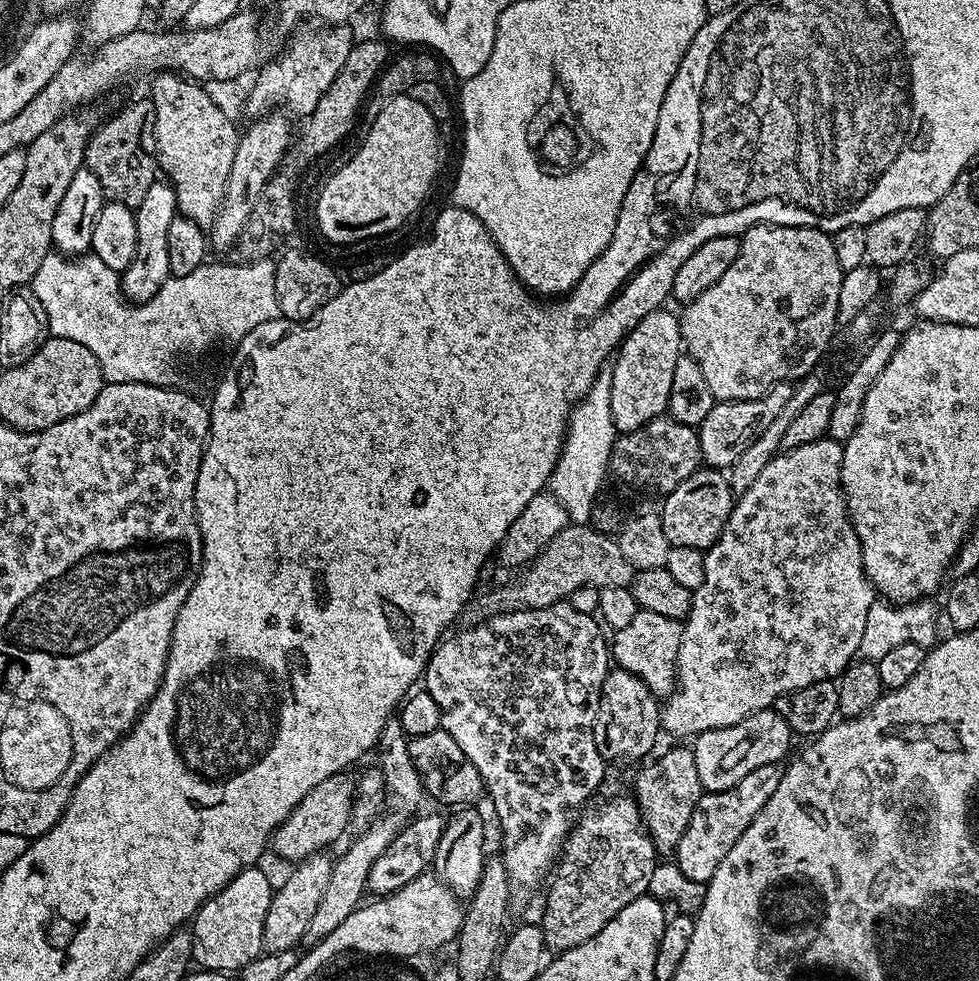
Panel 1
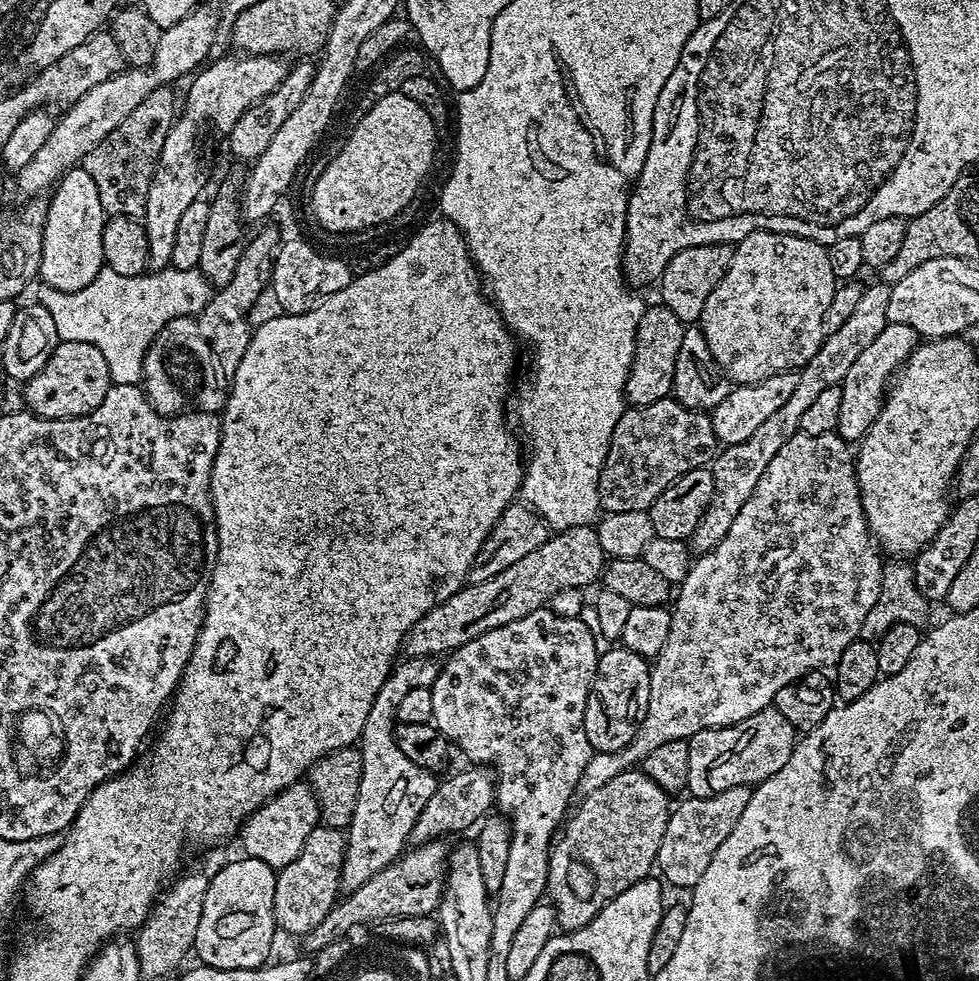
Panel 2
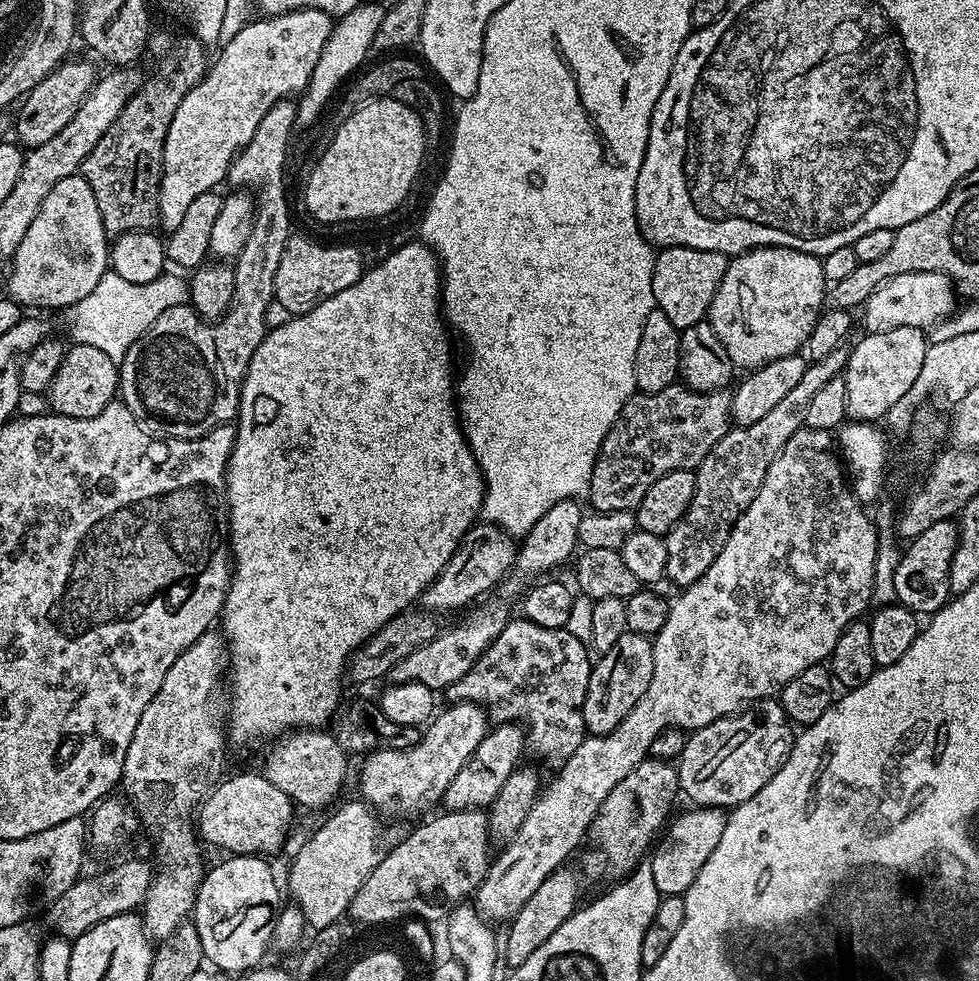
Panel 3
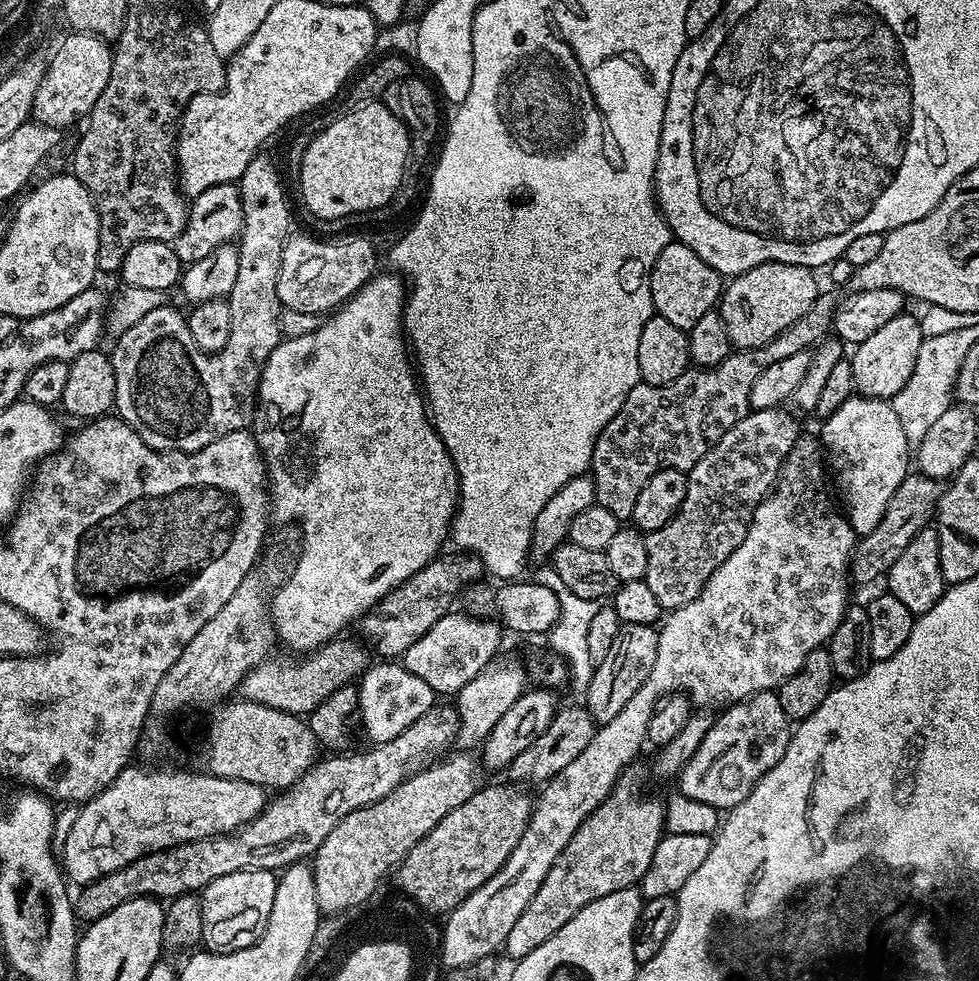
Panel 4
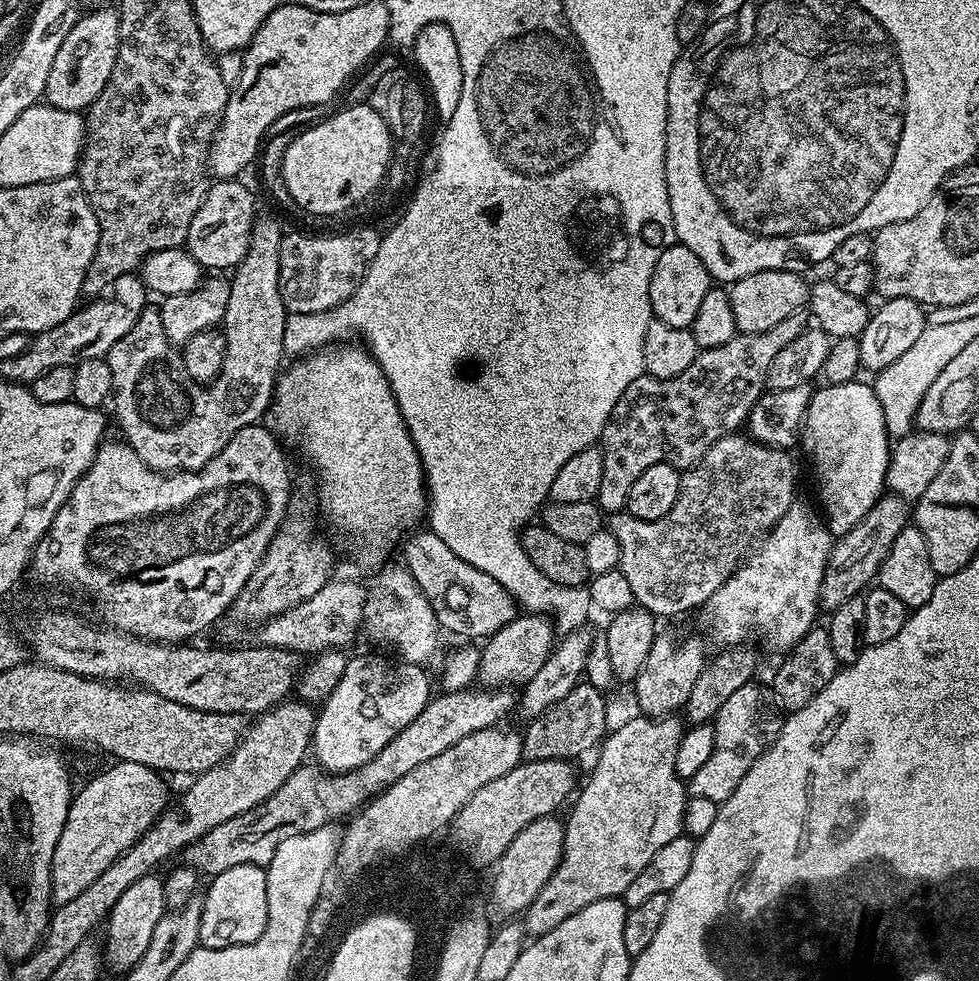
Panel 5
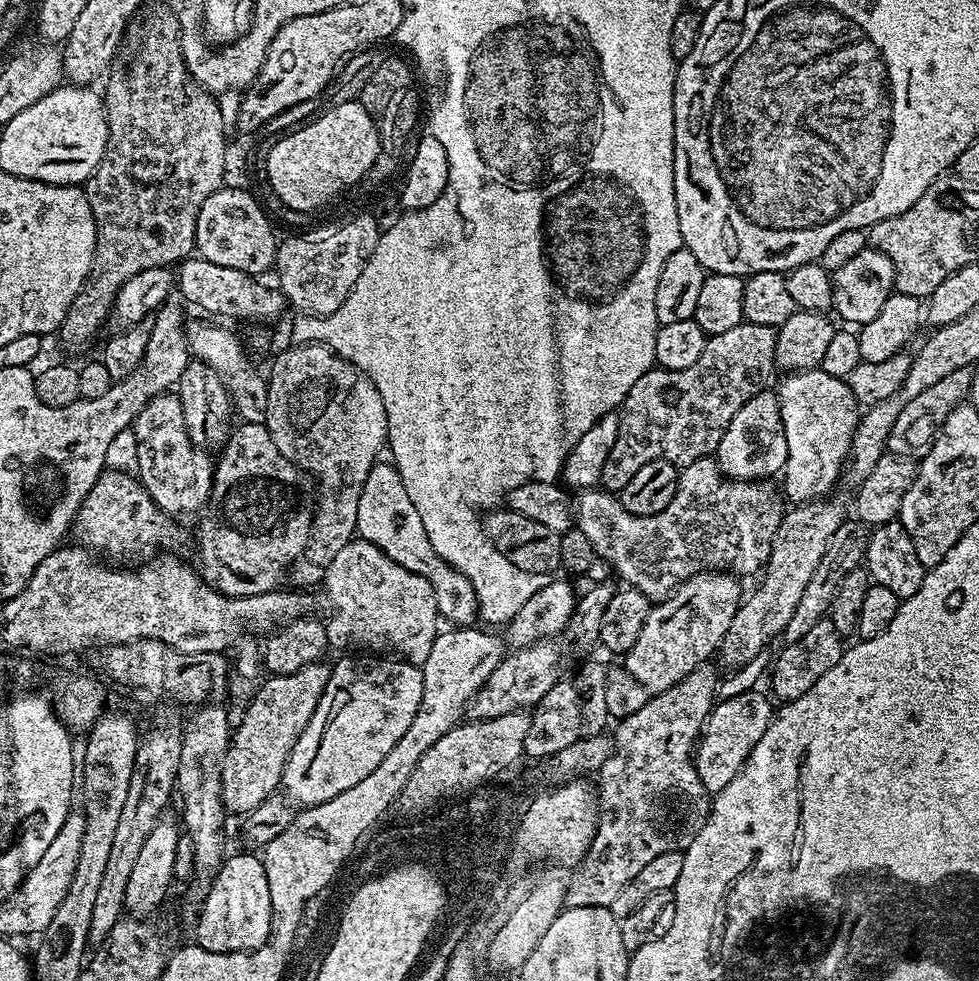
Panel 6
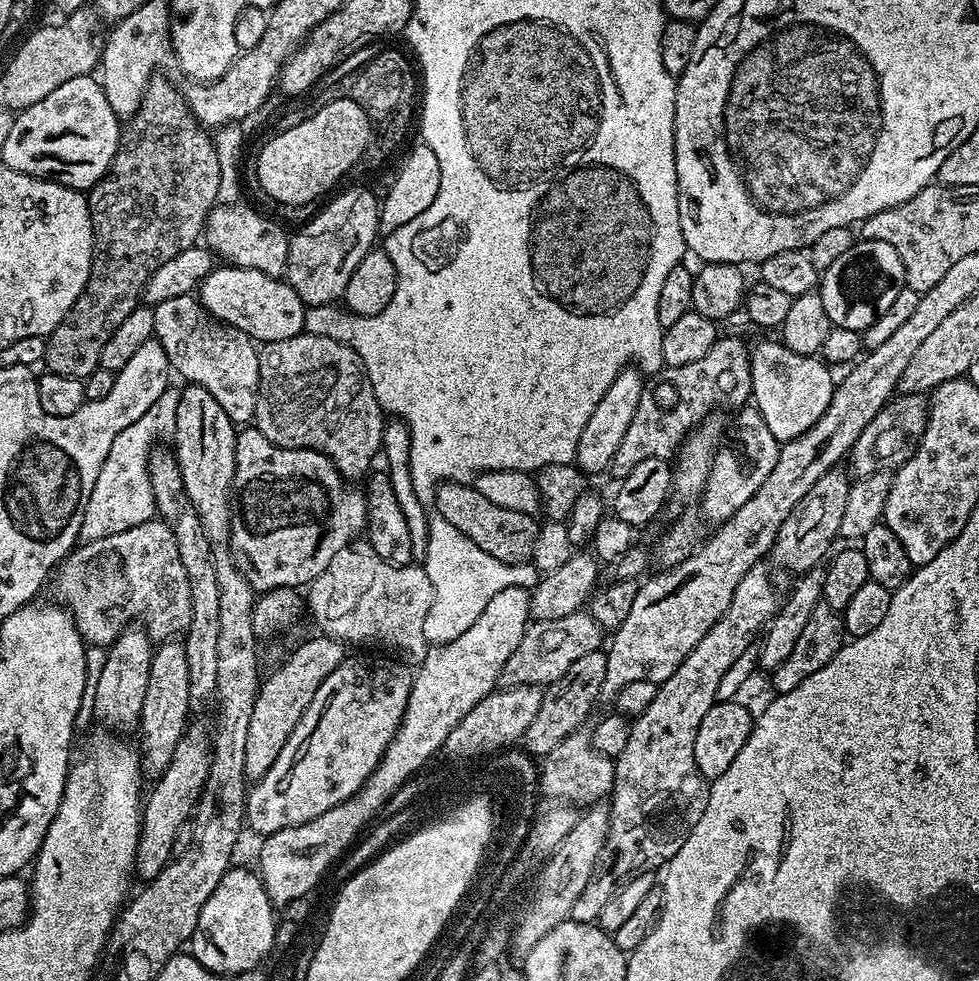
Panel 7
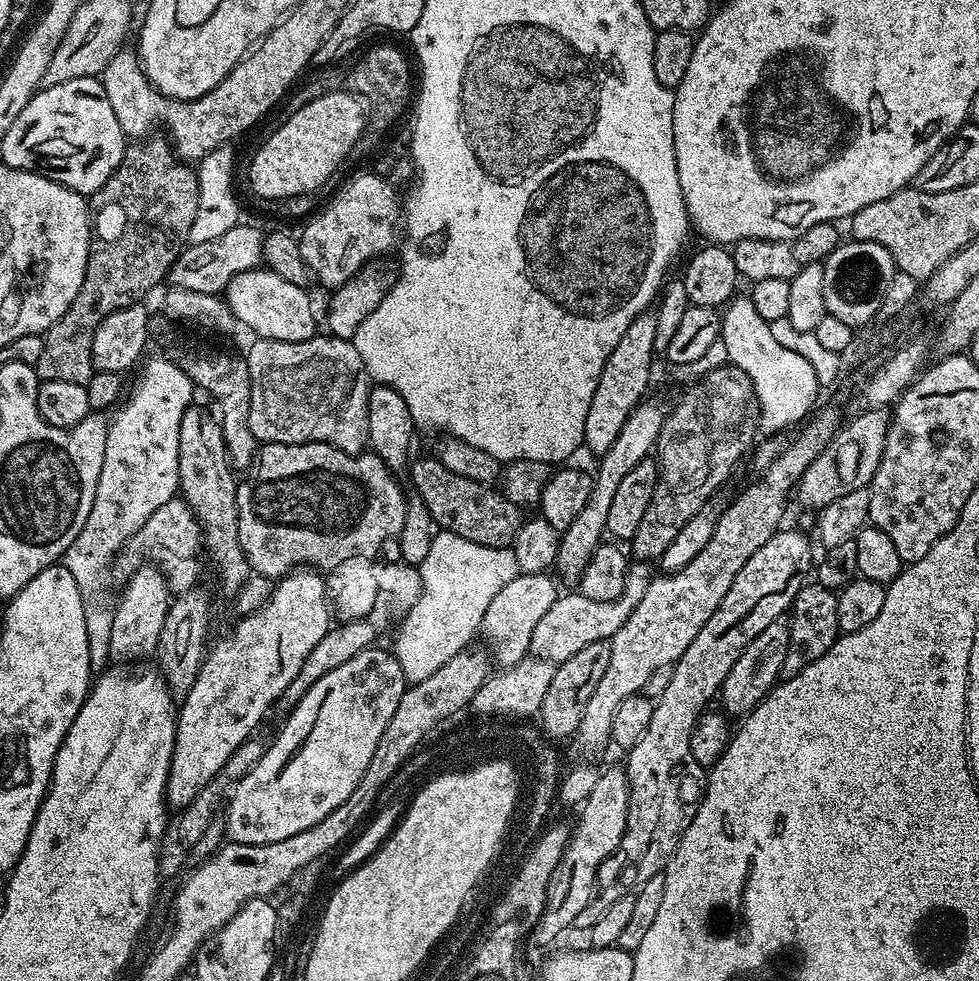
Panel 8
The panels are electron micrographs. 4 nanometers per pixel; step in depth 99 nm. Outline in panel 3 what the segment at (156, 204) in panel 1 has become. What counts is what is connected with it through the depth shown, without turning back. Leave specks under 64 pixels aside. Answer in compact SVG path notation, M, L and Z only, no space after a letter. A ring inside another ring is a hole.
M301 8L299 12L253 19L234 38L222 44L220 57L211 61L203 78L196 81L186 98L182 98L182 106L178 106L174 122L170 122L170 130L166 130L164 165L158 190L158 224L161 229L164 227L165 233L178 230L190 202L194 202L198 194L219 189L219 184L225 183L230 162L243 150L246 142L254 138L258 122L266 118L270 109L280 100L303 93L310 82L310 74L314 74L314 66L318 66L318 58L332 34L333 25L333 17L322 10Z

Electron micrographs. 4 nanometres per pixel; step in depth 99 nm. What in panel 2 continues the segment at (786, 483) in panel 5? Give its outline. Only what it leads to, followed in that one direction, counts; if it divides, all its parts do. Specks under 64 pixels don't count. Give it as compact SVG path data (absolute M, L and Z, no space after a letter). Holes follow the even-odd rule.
M883 282L875 283L865 287L862 299L858 301L850 318L846 318L838 330L827 333L818 354L810 358L806 367L799 369L800 381L794 389L794 395L755 434L750 434L746 442L729 444L717 451L710 465L716 493L710 498L710 506L692 531L690 548L693 553L703 554L714 550L714 546L726 538L726 530L730 530L734 518L738 518L738 510L746 506L746 498L754 494L754 486L758 486L758 478L762 478L766 466L770 466L770 458L774 458L774 454L786 446L788 439L800 431L802 413L814 403L815 396L822 390L843 382L850 365L858 359L858 354L862 354L862 350L866 350L866 346L870 346L870 342L874 342L874 338L878 338L878 334L882 334L882 330L889 324L886 310L890 307L891 287Z

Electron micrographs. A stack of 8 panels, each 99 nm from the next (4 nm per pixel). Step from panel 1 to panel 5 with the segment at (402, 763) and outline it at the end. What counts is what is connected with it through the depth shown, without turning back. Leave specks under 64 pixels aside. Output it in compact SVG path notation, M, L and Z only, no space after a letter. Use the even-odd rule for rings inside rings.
M543 613L518 614L506 626L485 641L479 660L477 679L483 687L523 685L540 671L556 642L553 621Z

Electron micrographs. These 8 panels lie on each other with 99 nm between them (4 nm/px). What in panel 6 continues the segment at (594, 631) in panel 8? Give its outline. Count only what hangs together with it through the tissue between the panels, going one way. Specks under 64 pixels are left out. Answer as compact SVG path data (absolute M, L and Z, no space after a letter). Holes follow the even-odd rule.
M546 639L525 648L509 651L494 670L494 674L486 678L478 694L472 697L472 703L466 709L467 715L474 720L489 720L502 714L535 708L536 703L546 694L546 690L556 684L558 673L561 671L560 656L552 644L554 643L551 639Z

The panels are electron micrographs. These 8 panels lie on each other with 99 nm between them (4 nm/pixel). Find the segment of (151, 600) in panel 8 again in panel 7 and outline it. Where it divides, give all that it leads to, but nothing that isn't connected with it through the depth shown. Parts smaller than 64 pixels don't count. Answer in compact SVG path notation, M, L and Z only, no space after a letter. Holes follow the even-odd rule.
M129 626L108 648L106 666L98 677L98 694L94 694L95 719L105 724L105 729L128 728L139 725L142 714L142 701L146 699L146 682L150 674L150 662L154 642L147 631L140 626ZM137 627L137 628L136 628Z

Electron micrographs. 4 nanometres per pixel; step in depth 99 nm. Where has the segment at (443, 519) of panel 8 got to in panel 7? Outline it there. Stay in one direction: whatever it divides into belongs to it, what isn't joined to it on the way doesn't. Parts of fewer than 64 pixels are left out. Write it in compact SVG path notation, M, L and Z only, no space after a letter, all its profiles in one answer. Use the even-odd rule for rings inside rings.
M445 482L436 489L435 511L456 530L462 530L478 550L486 550L498 562L522 564L531 561L534 542L538 531L538 520L535 515L520 513L518 510L502 509L496 506L485 495L480 494L468 482Z

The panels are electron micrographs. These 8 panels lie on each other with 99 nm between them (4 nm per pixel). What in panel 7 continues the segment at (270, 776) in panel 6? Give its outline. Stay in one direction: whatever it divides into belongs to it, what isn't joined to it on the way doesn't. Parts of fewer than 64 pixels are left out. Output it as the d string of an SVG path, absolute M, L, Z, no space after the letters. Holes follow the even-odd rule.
M314 634L304 640L288 656L285 664L280 664L276 672L263 677L260 689L254 702L254 714L250 714L250 731L246 733L246 766L245 777L255 782L263 778L266 770L274 766L278 754L282 754L282 746L286 746L286 738L298 726L302 714L306 714L306 706L318 694L318 686L346 658L345 645L328 636Z

